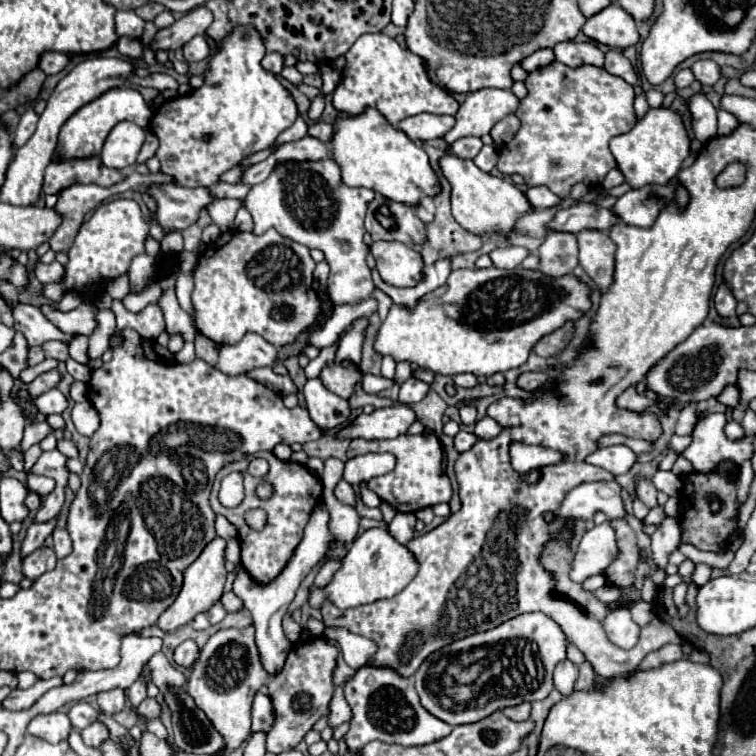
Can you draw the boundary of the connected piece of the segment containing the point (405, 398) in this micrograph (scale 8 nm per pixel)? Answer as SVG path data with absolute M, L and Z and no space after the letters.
M409 377L405 383L401 383L401 391L399 391L399 403L419 403L425 395L429 393L429 385L423 383L417 377Z

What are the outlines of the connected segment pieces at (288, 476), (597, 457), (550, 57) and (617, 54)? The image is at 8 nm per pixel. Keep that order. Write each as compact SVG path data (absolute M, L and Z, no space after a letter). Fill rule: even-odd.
M259 451L259 453L255 453L255 455L247 455L247 457L241 459L241 461L235 461L235 463L225 465L225 467L217 473L215 483L213 483L213 489L211 489L211 509L213 509L215 513L225 515L225 517L229 519L229 523L233 523L233 525L237 527L239 543L241 543L241 565L245 567L245 571L247 571L259 585L267 585L267 583L271 583L271 581L277 579L277 575L283 571L283 567L285 567L287 561L291 559L295 547L301 543L301 539L303 539L303 529L305 529L305 525L309 523L309 517L311 517L313 509L315 509L319 503L323 503L321 493L323 493L323 483L321 483L321 479L319 479L315 473L311 473L305 465L293 463L293 461L281 461L281 459L277 459L271 451ZM253 457L263 457L263 459L269 461L269 467L271 467L271 469L269 469L269 473L267 473L265 477L261 477L261 479L257 479L257 477L245 473L245 469L247 469L247 465L249 465L249 461L251 461ZM231 471L241 471L241 473L243 473L243 479L245 479L245 499L243 499L241 505L237 505L235 509L223 507L223 505L219 503L219 497L217 497L217 495L219 495L219 483L221 483L221 479L223 479L227 473L231 473ZM261 483L271 483L271 487L273 487L273 497L269 497L269 499L257 497L255 489L257 489L257 485L261 485ZM255 507L265 509L265 513L267 513L267 525L265 525L263 531L253 531L253 529L249 529L247 523L245 523L245 519L243 519L245 511L255 509Z
M627 445L603 447L587 457L587 463L603 467L603 469L611 471L613 475L627 473L635 465L635 461L637 461L637 453L631 451Z
M539 49L539 51L535 51L533 55L529 55L527 59L523 59L523 61L521 61L521 67L523 67L527 73L531 73L531 71L537 71L537 69L553 63L553 61L555 61L553 49Z
M611 49L611 51L605 55L605 65L603 65L603 67L605 67L609 73L613 73L613 75L623 77L623 79L625 79L627 83L631 83L631 85L637 83L637 73L635 73L631 61L629 61L621 51Z

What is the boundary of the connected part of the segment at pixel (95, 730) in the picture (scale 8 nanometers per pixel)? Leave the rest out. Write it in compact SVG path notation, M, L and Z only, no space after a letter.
M95 721L95 723L91 723L89 727L85 727L85 729L81 731L81 737L83 737L83 743L85 743L87 747L101 749L103 741L109 739L109 729L107 729L101 721Z

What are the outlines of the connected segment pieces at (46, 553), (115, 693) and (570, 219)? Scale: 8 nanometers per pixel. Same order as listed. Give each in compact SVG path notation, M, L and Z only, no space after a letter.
M39 547L23 559L23 575L31 581L41 577L45 571L51 571L57 563L55 551L51 547Z
M111 689L111 691L101 691L97 695L97 703L101 711L105 713L115 713L125 707L125 691L123 689Z
M579 203L575 207L557 211L557 215L553 217L553 221L547 225L547 229L569 231L569 233L579 233L583 229L609 231L619 221L621 219L611 209L599 207L595 203Z

